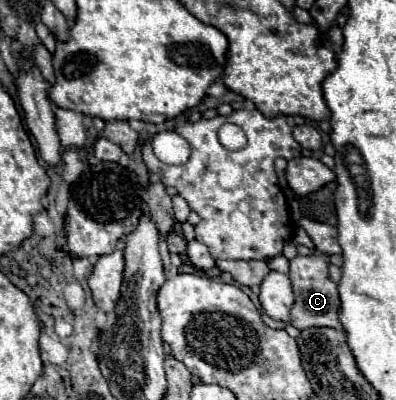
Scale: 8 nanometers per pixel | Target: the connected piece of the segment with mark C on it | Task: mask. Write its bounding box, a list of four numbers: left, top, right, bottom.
[289,255,343,331]

